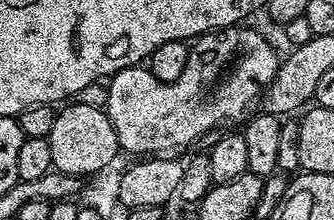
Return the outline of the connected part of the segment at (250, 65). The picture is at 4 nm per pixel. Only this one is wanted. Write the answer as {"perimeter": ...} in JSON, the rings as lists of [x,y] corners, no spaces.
{"perimeter":[[[230,27],[202,33],[192,42],[183,75],[174,81],[155,79],[148,67],[120,69],[108,78],[109,94],[104,110],[111,119],[111,127],[115,127],[118,146],[124,152],[126,149],[129,153],[137,153],[133,155],[165,155],[173,151],[169,149],[181,149],[184,145],[207,136],[212,129],[220,130],[225,127],[220,125],[225,125],[228,121],[240,122],[256,101],[258,104],[267,86],[275,79],[279,66],[279,56],[273,50],[272,43],[263,34],[245,28]]]}

